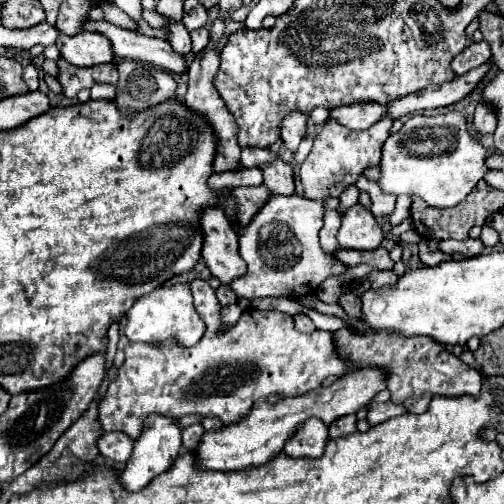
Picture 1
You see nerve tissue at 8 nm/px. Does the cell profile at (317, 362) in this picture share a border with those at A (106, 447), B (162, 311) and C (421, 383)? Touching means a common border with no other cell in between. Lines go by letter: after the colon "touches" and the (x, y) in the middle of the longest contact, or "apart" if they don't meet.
A: touches (119, 431)
B: touches (175, 338)
C: touches (337, 354)

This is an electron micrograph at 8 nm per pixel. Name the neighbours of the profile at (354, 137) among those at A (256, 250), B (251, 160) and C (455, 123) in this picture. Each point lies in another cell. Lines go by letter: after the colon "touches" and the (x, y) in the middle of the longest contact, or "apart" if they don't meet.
A: touches (313, 198)
B: apart
C: touches (380, 150)

